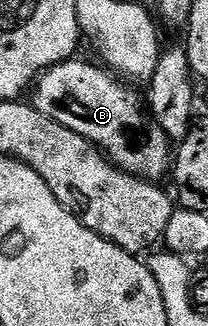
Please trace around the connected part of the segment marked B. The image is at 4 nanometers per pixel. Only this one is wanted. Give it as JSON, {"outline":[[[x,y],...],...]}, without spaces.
{"outline":[[[81,59],[65,60],[42,72],[31,92],[33,107],[67,126],[67,130],[75,130],[75,134],[87,138],[127,174],[140,180],[164,181],[164,176],[166,179],[170,175],[175,148],[163,126],[153,119],[146,101],[142,97],[140,100],[127,85],[120,84],[125,82],[112,71],[96,68]]]}

